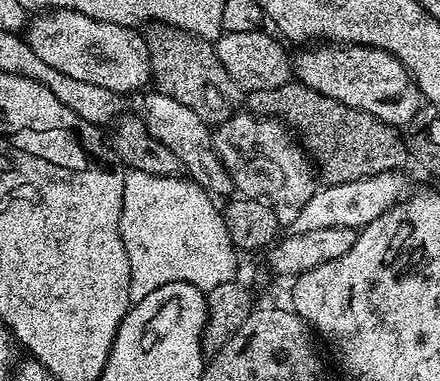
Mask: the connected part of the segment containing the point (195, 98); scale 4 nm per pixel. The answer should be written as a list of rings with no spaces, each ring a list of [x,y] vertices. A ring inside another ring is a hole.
[[[162,26],[161,31],[154,39],[148,40],[149,44],[149,74],[152,82],[161,83],[160,90],[166,95],[175,97],[179,105],[187,105],[195,117],[199,117],[206,125],[216,125],[227,121],[232,115],[236,115],[243,107],[243,90],[227,73],[223,64],[216,55],[214,44],[207,39],[200,39],[189,31],[180,31],[177,27]]]

